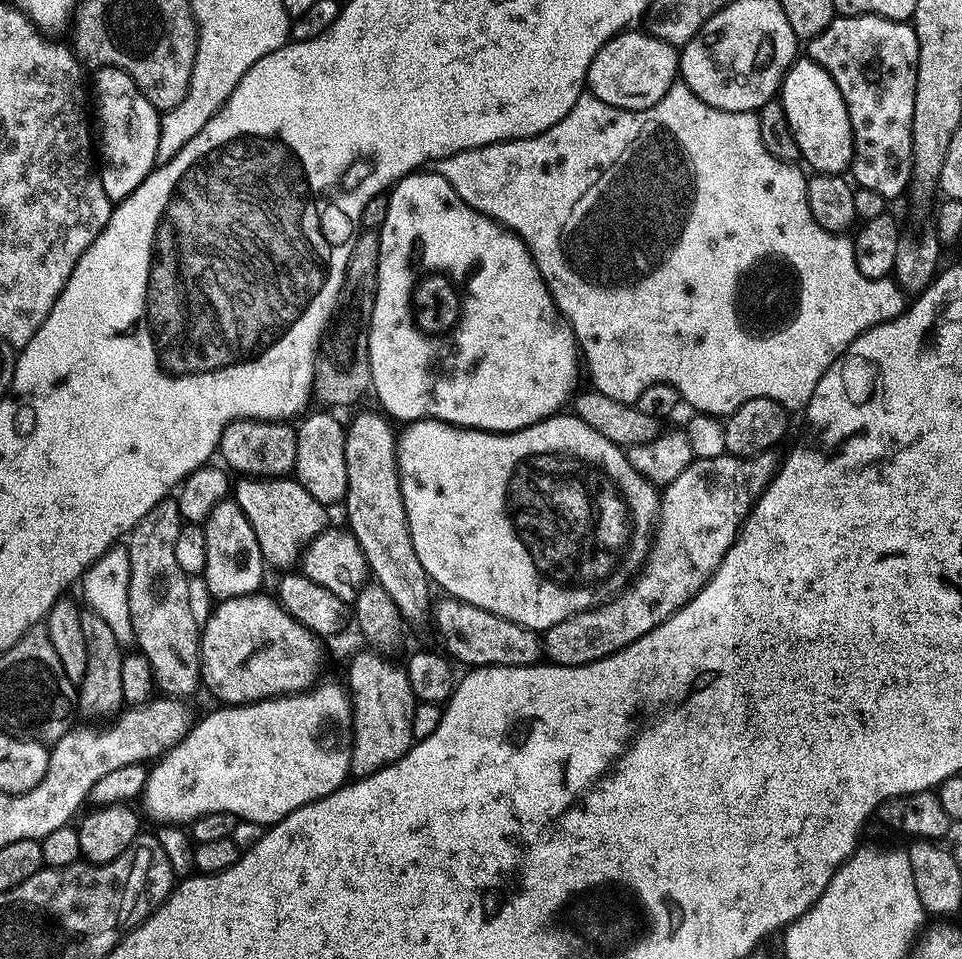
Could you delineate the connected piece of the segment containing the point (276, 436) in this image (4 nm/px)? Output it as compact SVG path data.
M283 419L231 420L222 430L218 456L233 473L248 478L284 478L296 467L296 428Z

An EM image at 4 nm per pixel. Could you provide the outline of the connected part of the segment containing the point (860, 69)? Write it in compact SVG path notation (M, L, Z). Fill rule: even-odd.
M837 15L836 19L830 22L830 26L822 34L818 34L813 40L807 41L807 55L815 60L817 64L821 64L830 74L830 78L834 78L834 82L838 86L838 90L842 94L842 98L846 102L846 110L850 118L850 126L852 127L852 162L850 165L851 179L855 181L859 187L866 190L872 190L878 194L882 194L885 198L892 196L900 196L909 191L910 185L914 179L912 170L912 123L914 122L914 90L916 89L916 71L918 70L918 38L916 37L915 27L911 23L902 20L887 20L881 16L841 16Z

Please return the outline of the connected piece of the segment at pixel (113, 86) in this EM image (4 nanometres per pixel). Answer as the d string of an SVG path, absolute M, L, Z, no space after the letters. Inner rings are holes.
M121 68L95 69L94 120L100 123L98 132L98 171L102 190L108 199L119 202L127 198L157 167L158 134L161 113L138 90L134 78Z

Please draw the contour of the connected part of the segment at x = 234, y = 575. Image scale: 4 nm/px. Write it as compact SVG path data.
M235 499L223 500L211 511L210 518L203 524L206 534L206 566L203 577L209 592L217 601L232 597L249 596L257 593L262 582L266 561L258 546L257 535L249 520L237 506Z

